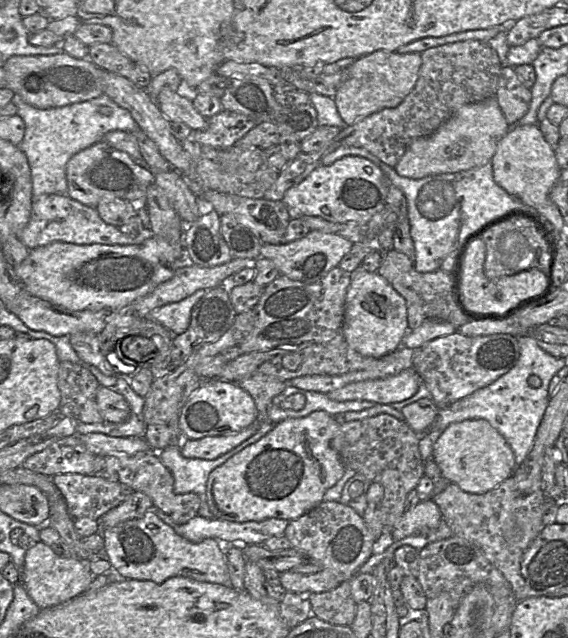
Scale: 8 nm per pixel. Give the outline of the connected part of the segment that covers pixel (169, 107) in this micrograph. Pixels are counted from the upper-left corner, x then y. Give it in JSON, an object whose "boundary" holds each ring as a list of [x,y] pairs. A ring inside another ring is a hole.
{"boundary":[[[168,87],[158,94],[156,103],[171,123],[182,122],[192,130],[205,130],[208,127],[208,119],[196,110],[192,99],[181,96]]]}

